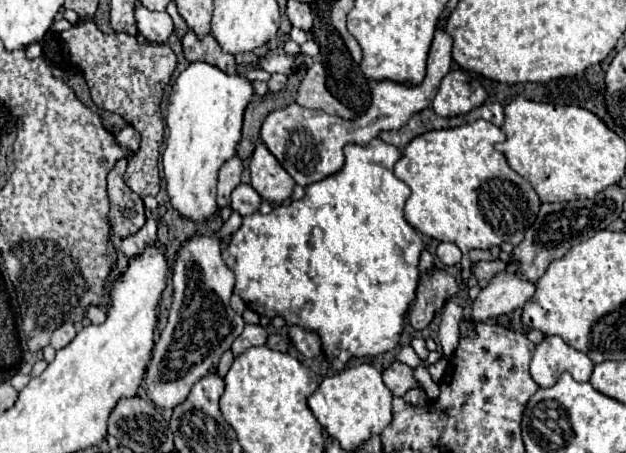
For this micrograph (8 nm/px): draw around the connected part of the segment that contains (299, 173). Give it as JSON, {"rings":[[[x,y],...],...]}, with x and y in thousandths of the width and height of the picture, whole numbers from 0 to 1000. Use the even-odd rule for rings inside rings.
{"rings":[[[714,44],[708,49],[704,62],[698,62],[695,71],[695,84],[692,84],[692,97],[688,97],[688,115],[685,115],[685,128],[682,128],[682,168],[673,185],[666,190],[650,190],[650,185],[634,185],[634,181],[602,181],[599,194],[596,194],[596,225],[589,232],[589,238],[583,252],[578,252],[573,265],[548,265],[542,256],[529,256],[529,252],[519,252],[513,243],[490,243],[490,238],[481,238],[478,230],[462,230],[449,243],[439,243],[433,247],[423,269],[420,269],[420,283],[417,283],[417,309],[420,318],[427,322],[427,331],[446,353],[446,362],[468,389],[468,397],[478,406],[478,411],[494,411],[500,402],[510,402],[529,384],[535,384],[545,366],[548,366],[548,322],[551,318],[589,318],[596,305],[602,305],[602,296],[609,287],[634,287],[641,283],[657,252],[663,247],[673,247],[679,238],[688,234],[688,208],[695,212],[698,194],[701,194],[701,181],[708,177],[708,168],[720,155],[720,141],[724,141],[724,124],[720,124],[720,106],[724,106],[724,88],[720,79],[711,71],[711,53]]]}

